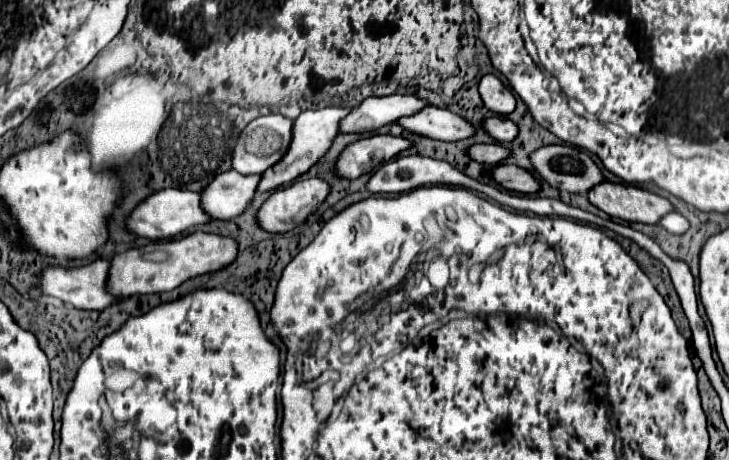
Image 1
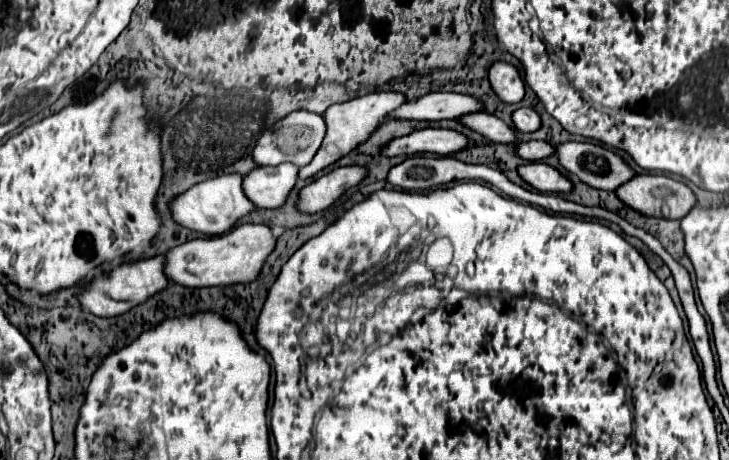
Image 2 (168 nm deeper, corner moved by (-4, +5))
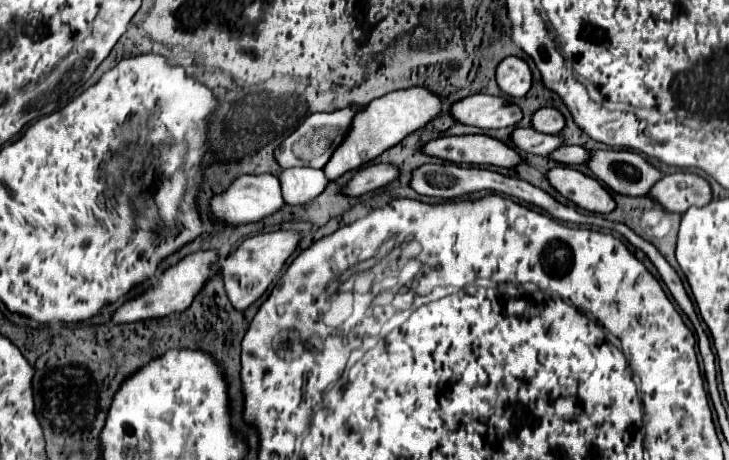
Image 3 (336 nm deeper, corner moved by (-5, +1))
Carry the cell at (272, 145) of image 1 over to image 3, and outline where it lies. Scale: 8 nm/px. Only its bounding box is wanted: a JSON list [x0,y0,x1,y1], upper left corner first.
[275,106,361,168]

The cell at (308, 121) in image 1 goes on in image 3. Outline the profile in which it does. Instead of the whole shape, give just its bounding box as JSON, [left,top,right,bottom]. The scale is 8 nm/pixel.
[323,88,441,180]

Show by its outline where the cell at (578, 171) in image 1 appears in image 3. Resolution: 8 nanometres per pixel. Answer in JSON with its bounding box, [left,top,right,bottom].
[585,150,661,196]

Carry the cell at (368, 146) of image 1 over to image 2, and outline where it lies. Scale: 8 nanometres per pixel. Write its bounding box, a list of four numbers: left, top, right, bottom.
[384,128,468,156]

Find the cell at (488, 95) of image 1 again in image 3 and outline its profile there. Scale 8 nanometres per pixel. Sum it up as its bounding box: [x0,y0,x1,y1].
[497,56,531,98]

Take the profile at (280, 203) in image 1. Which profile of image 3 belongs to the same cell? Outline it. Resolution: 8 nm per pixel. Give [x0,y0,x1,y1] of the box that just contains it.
[343,164,397,196]

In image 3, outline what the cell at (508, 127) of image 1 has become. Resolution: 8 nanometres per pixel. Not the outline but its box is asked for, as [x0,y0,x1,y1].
[531,108,565,134]

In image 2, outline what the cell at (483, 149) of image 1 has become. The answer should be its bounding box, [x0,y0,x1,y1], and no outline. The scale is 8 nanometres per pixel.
[518,140,556,162]

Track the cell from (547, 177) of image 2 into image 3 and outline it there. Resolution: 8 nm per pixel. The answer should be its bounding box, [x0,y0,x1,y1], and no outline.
[545,166,615,214]

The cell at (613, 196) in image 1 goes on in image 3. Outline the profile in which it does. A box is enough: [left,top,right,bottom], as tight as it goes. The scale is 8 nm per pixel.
[647,172,711,214]

